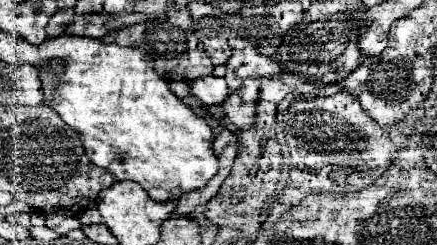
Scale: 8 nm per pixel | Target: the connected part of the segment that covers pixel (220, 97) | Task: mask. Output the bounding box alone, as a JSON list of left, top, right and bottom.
[190,75,230,105]

